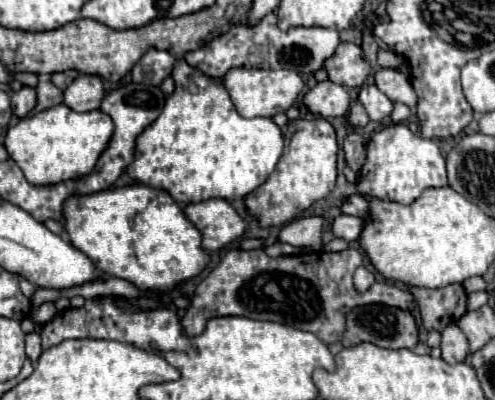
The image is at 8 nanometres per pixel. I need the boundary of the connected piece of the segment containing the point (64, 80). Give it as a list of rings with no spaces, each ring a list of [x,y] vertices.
[[[74,70],[58,72],[58,74],[54,74],[54,76],[52,76],[52,84],[54,84],[54,86],[58,86],[60,90],[64,90],[64,88],[68,88],[68,86],[70,86],[70,82],[72,82],[76,76],[78,76],[78,72],[74,72]]]

